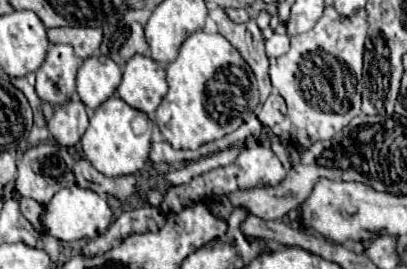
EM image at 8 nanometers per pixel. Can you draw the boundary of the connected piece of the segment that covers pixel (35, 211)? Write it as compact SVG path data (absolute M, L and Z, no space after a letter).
M19 197L17 201L21 205L21 213L31 221L35 231L43 233L43 229L41 229L41 209L43 209L43 205L33 201L33 199L27 199L27 197Z

